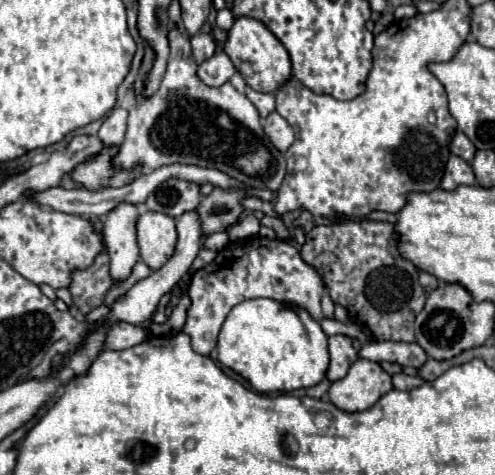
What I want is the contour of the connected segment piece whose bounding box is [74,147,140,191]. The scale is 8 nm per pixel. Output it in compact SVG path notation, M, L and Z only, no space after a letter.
M106 147L94 161L80 163L74 169L76 185L86 187L88 191L98 191L104 187L120 187L130 183L140 175L138 169L134 171L114 171L110 167L110 157L118 151L118 147Z

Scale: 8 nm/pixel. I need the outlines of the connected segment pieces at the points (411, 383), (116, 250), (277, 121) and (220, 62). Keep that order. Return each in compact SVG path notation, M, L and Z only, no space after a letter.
M404 373L392 375L392 385L394 385L394 389L400 389L400 391L416 389L416 387L420 387L422 383L424 383L424 381L422 381L418 375L404 375Z
M118 205L104 217L104 241L110 253L110 273L116 281L128 279L134 263L138 261L136 219L138 205Z
M276 111L266 117L266 121L264 121L264 131L266 131L266 135L270 137L270 141L274 143L274 147L280 149L282 153L294 143L294 131L292 131L292 127L290 127L288 121L282 119Z
M216 53L208 61L198 65L198 77L204 79L208 87L220 87L234 75L234 65L226 53Z

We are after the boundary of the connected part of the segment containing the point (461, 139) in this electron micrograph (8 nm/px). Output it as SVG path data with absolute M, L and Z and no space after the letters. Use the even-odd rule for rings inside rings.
M456 131L456 135L452 137L450 141L450 151L458 157L462 157L464 161L472 161L474 153L476 153L476 147L472 145L472 141L468 141L468 137L464 137L464 133Z

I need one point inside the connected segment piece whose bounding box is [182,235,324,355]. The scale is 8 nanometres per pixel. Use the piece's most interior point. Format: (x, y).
(255, 267)

